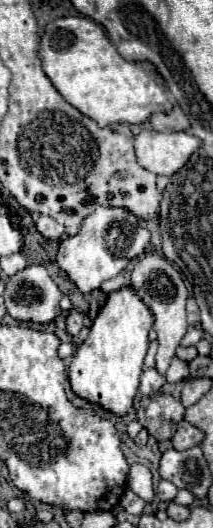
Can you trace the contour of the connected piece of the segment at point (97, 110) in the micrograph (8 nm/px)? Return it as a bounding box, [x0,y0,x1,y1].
[41,16,171,126]

